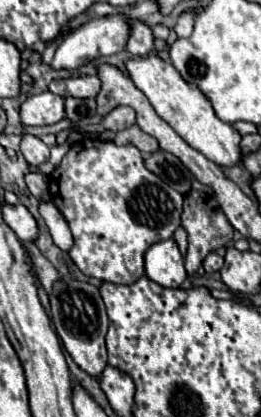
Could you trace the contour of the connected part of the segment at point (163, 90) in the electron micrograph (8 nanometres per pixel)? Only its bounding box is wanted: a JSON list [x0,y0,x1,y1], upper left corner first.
[127,53,241,167]

